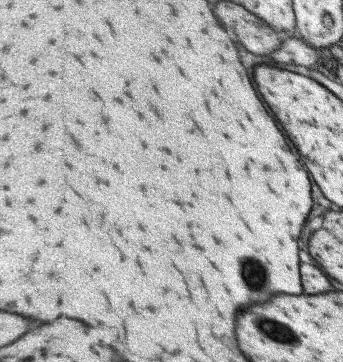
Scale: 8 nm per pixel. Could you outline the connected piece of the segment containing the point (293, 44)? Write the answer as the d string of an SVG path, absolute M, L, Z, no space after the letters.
M288 37L280 50L272 52L272 58L276 58L278 62L286 62L286 64L316 68L320 65L318 58L326 57L325 54L326 52L308 44L303 38Z

